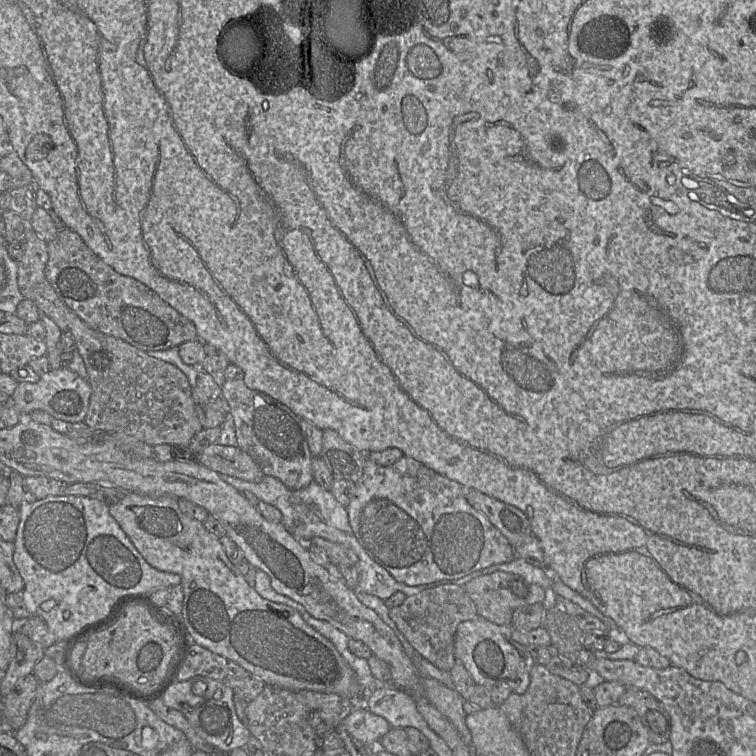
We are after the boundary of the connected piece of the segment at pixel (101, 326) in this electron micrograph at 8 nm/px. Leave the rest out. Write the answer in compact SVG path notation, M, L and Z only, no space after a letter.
M65 228L59 230L57 236L48 244L48 261L45 268L46 280L54 288L56 294L62 299L62 301L73 310L89 327L99 331L101 333L114 336L116 338L122 339L130 345L142 350L144 352L148 351L162 351L169 348L178 347L184 342L196 340L198 338L197 330L195 325L186 317L179 314L175 309L173 309L169 304L163 301L153 290L148 288L145 284L137 281L136 279L122 275L116 272L112 267L103 262L82 240L82 238L74 231Z

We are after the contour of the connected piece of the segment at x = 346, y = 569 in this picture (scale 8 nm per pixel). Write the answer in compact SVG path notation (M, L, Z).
M313 537L310 539L310 544L317 545L326 551L345 578L345 584L355 590L360 577L358 555L344 544L331 542L322 537Z

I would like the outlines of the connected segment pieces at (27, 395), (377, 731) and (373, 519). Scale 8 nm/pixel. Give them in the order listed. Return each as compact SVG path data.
M67 365L39 376L39 380L35 383L19 383L11 395L18 411L26 417L35 410L42 410L56 419L71 423L82 422L87 414L91 395L88 380L72 372Z
M365 706L355 707L341 726L351 737L370 747L376 746L391 729L386 719L371 713Z
M366 455L364 473L355 484L355 493L346 507L352 530L369 556L398 582L417 586L444 579L458 579L515 558L515 550L508 539L483 513L468 503L460 483L413 458L403 456L393 465L380 466Z

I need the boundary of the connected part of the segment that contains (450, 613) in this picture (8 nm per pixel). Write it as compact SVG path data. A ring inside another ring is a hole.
M444 584L425 589L417 594L407 596L397 607L389 609L389 617L396 624L399 632L406 638L419 655L437 668L450 672L455 664L454 639L459 623L472 620L478 616L476 606L463 586Z

